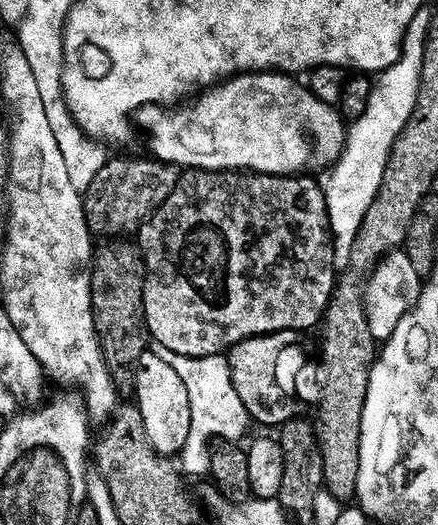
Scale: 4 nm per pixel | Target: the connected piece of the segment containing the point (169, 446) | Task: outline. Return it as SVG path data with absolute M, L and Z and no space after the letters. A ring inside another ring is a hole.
M152 352L138 356L136 361L134 404L142 414L144 435L153 450L161 456L179 455L190 430L190 402L187 400L186 387L178 374Z

